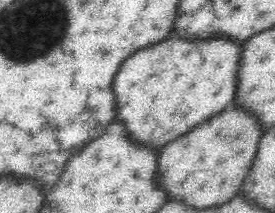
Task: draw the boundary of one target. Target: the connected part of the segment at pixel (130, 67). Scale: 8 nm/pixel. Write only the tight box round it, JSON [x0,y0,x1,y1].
[113,37,241,147]

